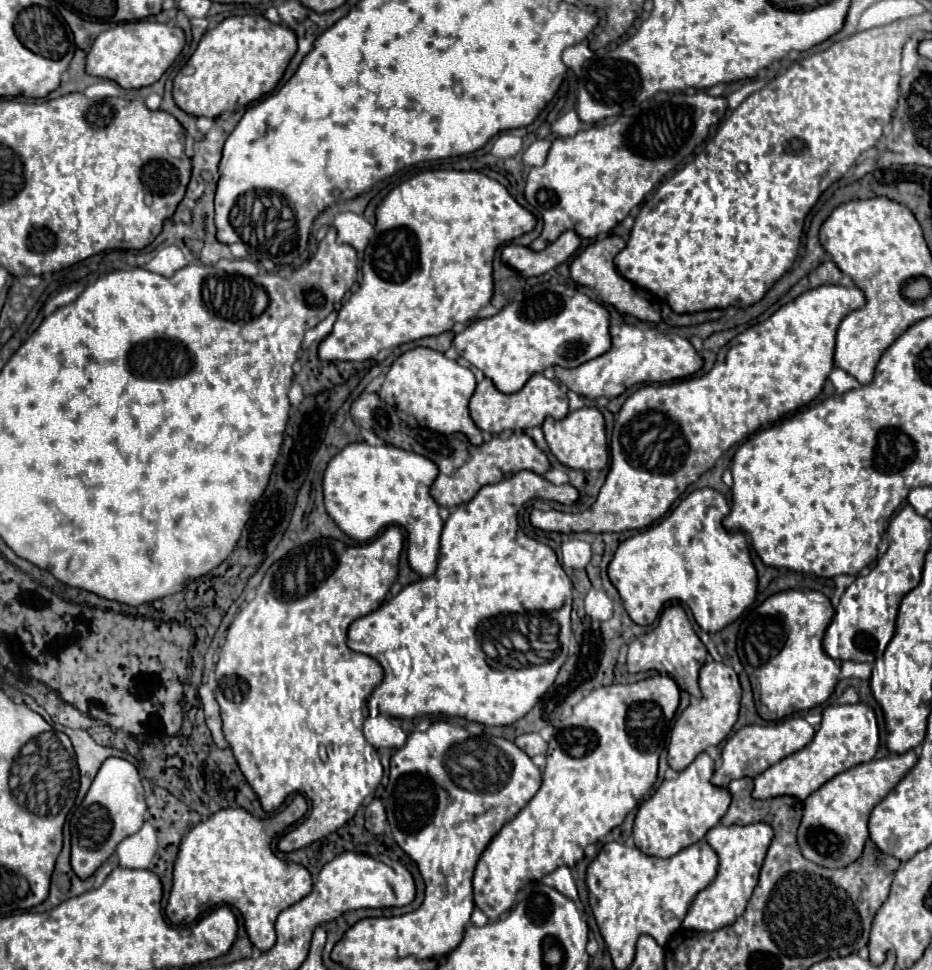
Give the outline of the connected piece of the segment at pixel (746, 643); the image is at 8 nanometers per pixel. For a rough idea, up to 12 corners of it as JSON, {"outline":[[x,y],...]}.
{"outline":[[780,591],[736,641],[778,717],[818,707],[840,665],[822,649],[834,607]]}

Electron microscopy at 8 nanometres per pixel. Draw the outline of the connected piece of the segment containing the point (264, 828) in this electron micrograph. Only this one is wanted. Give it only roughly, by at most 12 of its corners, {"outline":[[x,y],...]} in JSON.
{"outline":[[228,807],[182,837],[164,911],[192,923],[224,903],[252,945],[312,887],[270,841],[304,817]]}

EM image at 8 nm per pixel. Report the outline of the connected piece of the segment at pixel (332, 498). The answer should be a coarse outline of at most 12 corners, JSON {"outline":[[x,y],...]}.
{"outline":[[350,443],[324,507],[358,543],[388,525],[408,563],[436,571],[438,467],[394,445]]}

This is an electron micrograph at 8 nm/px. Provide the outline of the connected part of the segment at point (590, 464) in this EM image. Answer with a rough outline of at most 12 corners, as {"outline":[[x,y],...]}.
{"outline":[[596,407],[548,417],[550,453],[570,469],[608,465],[604,417]]}

